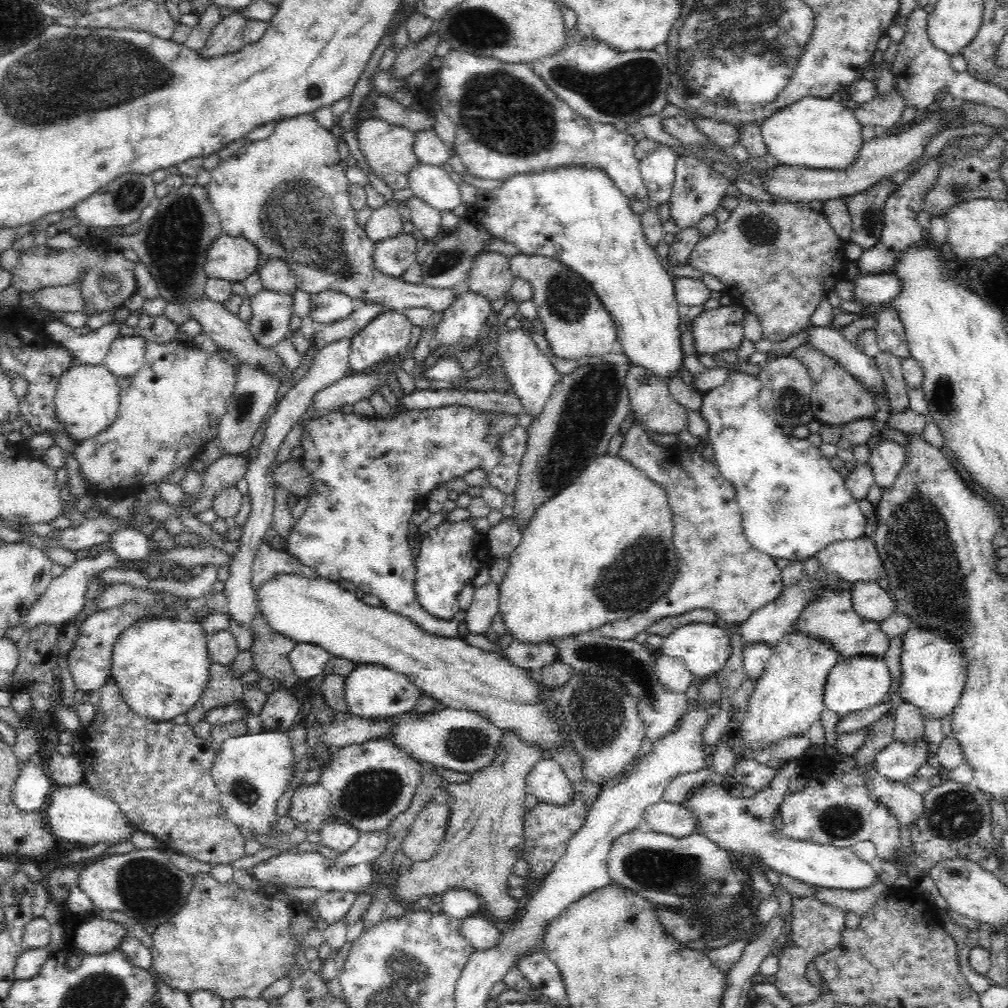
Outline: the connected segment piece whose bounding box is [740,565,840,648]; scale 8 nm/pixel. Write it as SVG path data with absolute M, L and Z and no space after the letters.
M822 565L818 572L810 578L802 574L802 578L793 585L786 585L781 589L780 596L776 600L769 601L762 608L756 609L742 624L740 624L741 643L743 647L764 642L766 645L774 648L777 641L791 630L792 624L799 618L800 614L806 610L806 607L822 598L824 592L836 592L840 590L838 581L839 573L835 571L826 571Z

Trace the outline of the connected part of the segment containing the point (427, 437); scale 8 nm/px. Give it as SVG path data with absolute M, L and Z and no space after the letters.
M445 405L442 408L432 408L424 410L405 410L402 413L395 413L390 420L378 420L374 417L360 417L354 413L345 414L340 410L330 412L324 415L320 415L319 418L309 420L305 423L304 430L302 430L302 438L300 447L304 449L304 456L302 456L301 463L304 470L309 472L311 476L310 490L308 492L308 508L304 510L301 518L294 521L291 532L286 538L286 546L288 552L296 557L302 564L312 568L316 571L318 577L323 577L330 581L340 582L341 580L350 580L356 588L363 591L365 594L372 594L372 596L378 596L380 599L380 606L388 609L390 612L405 616L412 620L414 624L417 624L423 631L428 632L430 635L443 636L446 638L454 638L458 636L457 621L438 619L434 615L428 614L417 602L416 591L414 591L413 581L414 577L414 560L412 554L412 540L408 536L408 528L410 528L411 518L414 513L417 513L420 509L424 508L425 498L429 492L432 492L438 485L449 485L451 480L458 478L458 476L464 476L466 472L474 470L474 468L483 468L487 474L489 484L499 489L502 494L513 494L517 486L519 478L519 468L521 466L521 460L524 456L527 448L527 430L518 426L510 430L510 432L504 432L498 436L498 440L491 438L491 429L494 422L498 422L503 418L503 414L493 410L474 410L468 407L460 405Z

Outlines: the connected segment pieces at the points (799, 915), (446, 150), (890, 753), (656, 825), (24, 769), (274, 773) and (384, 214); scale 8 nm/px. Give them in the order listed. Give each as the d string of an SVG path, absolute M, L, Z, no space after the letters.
M792 898L792 930L788 944L778 949L779 968L774 976L775 986L783 999L790 1000L792 1006L813 1002L821 990L812 986L806 977L806 966L816 956L837 944L841 930L845 929L845 912L816 898Z
M429 128L425 131L413 133L413 149L420 161L426 164L442 167L452 153L456 153L454 147L444 144L436 131Z
M923 737L917 739L894 739L888 746L879 749L876 770L888 780L906 782L918 768L927 764L929 744Z
M660 800L644 811L644 820L658 834L668 834L674 838L682 838L697 832L697 820L691 810L681 804L672 804Z
M42 760L18 762L18 778L12 791L15 805L22 811L38 814L49 800L54 785Z
M262 730L223 740L217 749L211 775L219 789L220 804L226 816L237 826L248 828L256 835L284 836L284 833L275 833L272 822L278 819L274 812L276 802L292 780L293 760L294 753L286 731Z
M388 203L372 211L364 230L368 239L373 243L380 243L384 239L400 234L403 223L399 212Z

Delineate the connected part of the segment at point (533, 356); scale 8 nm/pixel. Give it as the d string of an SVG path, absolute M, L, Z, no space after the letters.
M507 328L503 331L497 337L496 353L504 364L505 375L514 388L515 398L520 400L526 411L524 414L529 414L532 418L538 417L552 397L554 386L561 380L563 374L554 368L547 354L538 349L532 337L524 329Z

